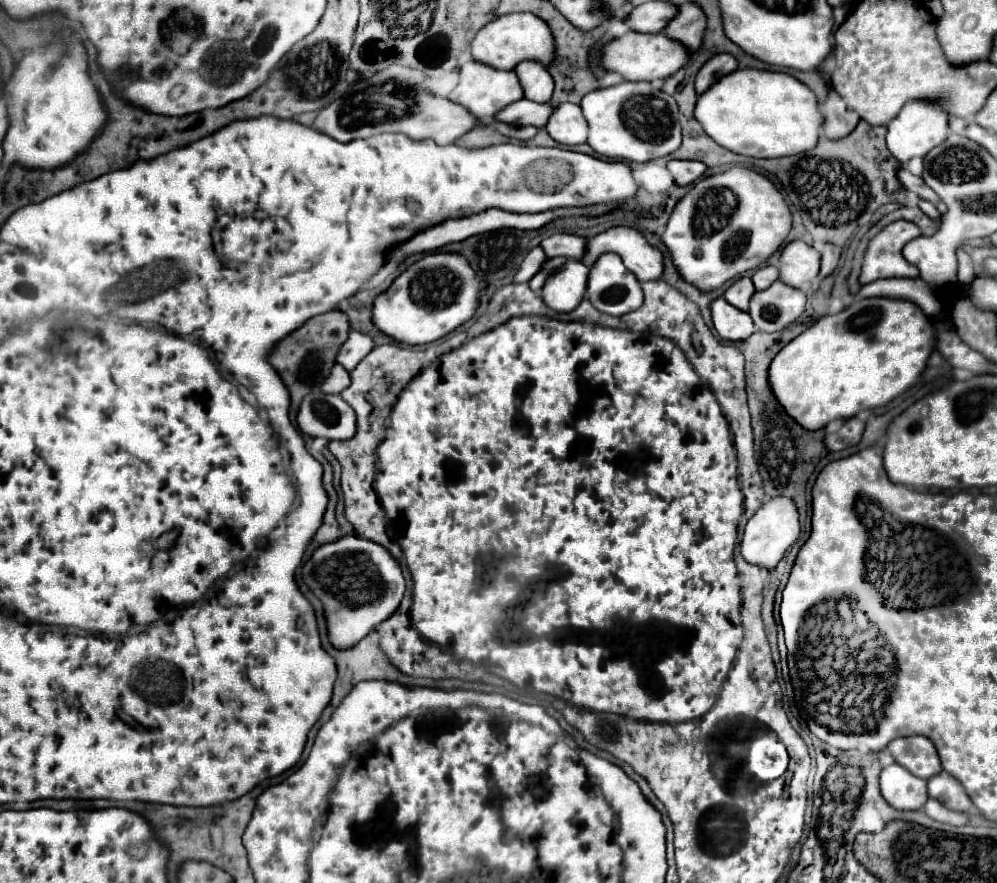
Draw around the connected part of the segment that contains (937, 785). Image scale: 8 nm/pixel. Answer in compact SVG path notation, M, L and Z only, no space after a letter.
M945 770L941 774L929 778L927 794L931 798L941 800L951 810L959 810L959 812L971 810L971 802L969 802L969 796L965 794L965 788L957 782L957 778L947 774Z

